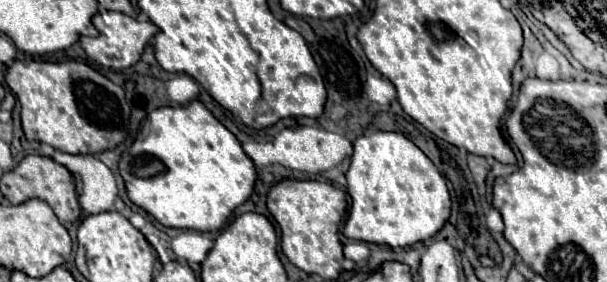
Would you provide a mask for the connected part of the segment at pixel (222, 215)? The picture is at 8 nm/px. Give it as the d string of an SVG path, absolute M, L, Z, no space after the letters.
M197 99L191 101L189 105L181 105L181 107L159 107L159 109L151 111L151 113L147 115L147 119L145 119L145 133L139 131L139 137L133 141L133 145L121 155L121 159L119 159L119 173L121 173L123 181L125 181L129 199L131 199L137 207L145 209L149 215L153 215L153 217L155 217L161 225L165 225L165 227L195 229L195 231L219 231L219 229L223 227L223 223L229 219L229 215L233 213L233 209L239 207L243 201L249 199L249 195L253 193L255 177L257 177L255 165L253 165L253 161L245 155L245 151L241 149L237 137L235 137L229 129L225 129L225 127L207 111L207 107L205 107L201 101L197 101Z

